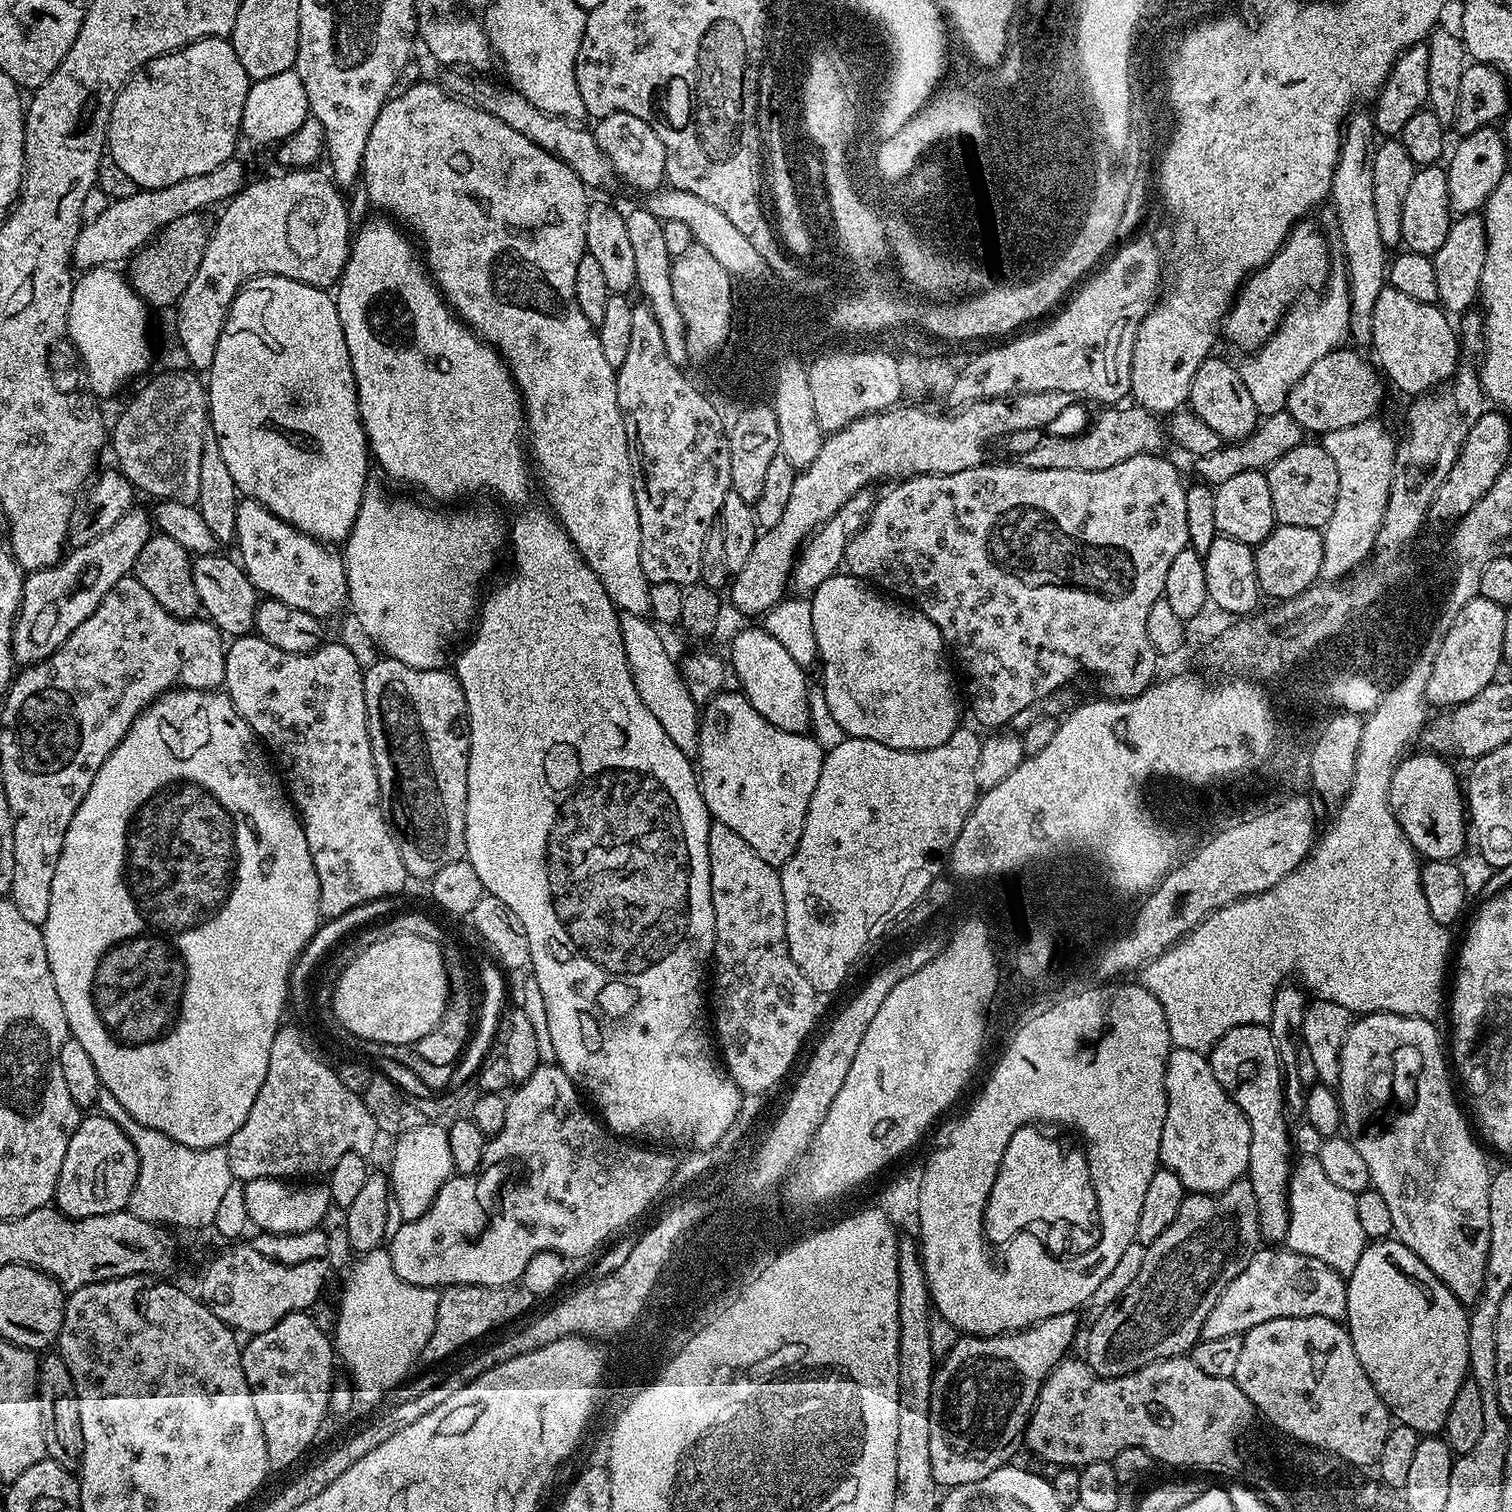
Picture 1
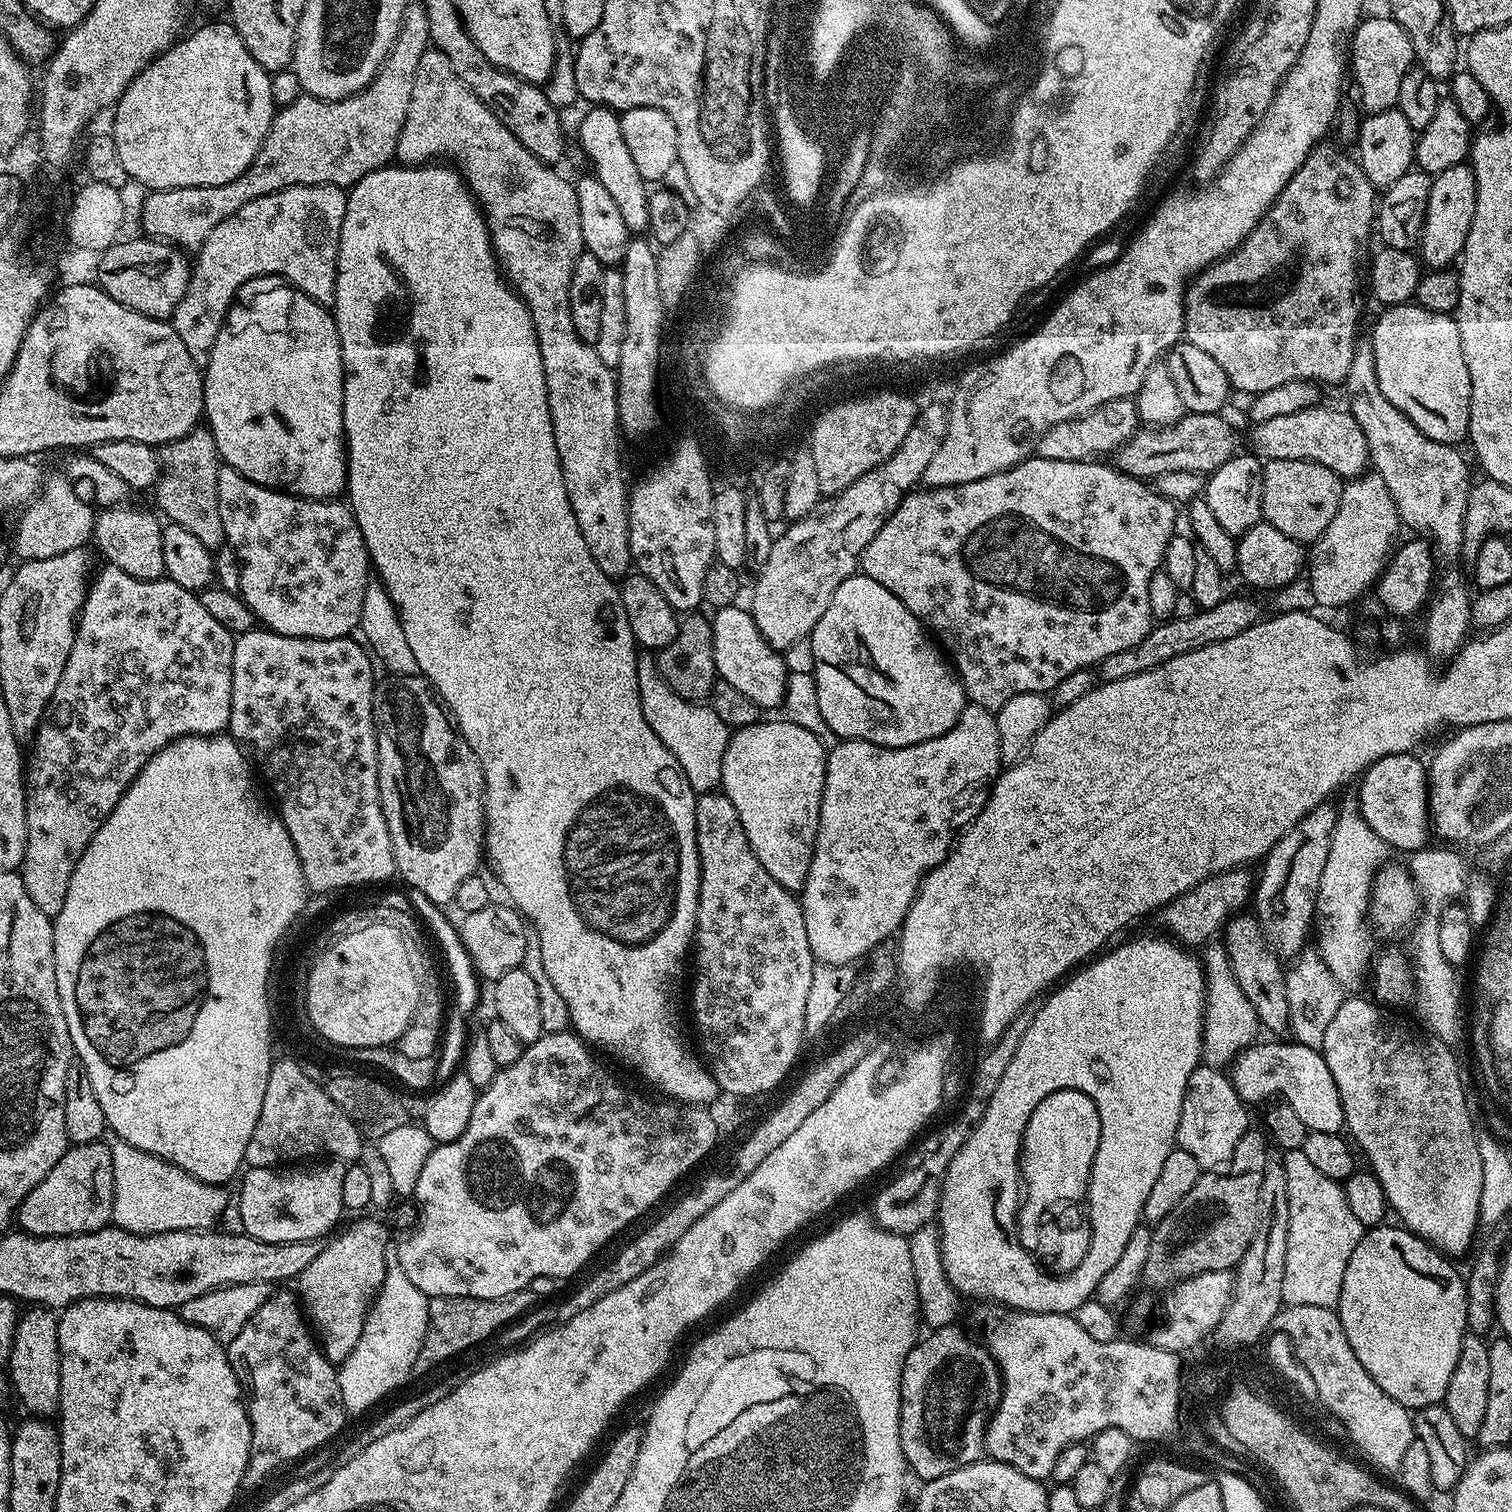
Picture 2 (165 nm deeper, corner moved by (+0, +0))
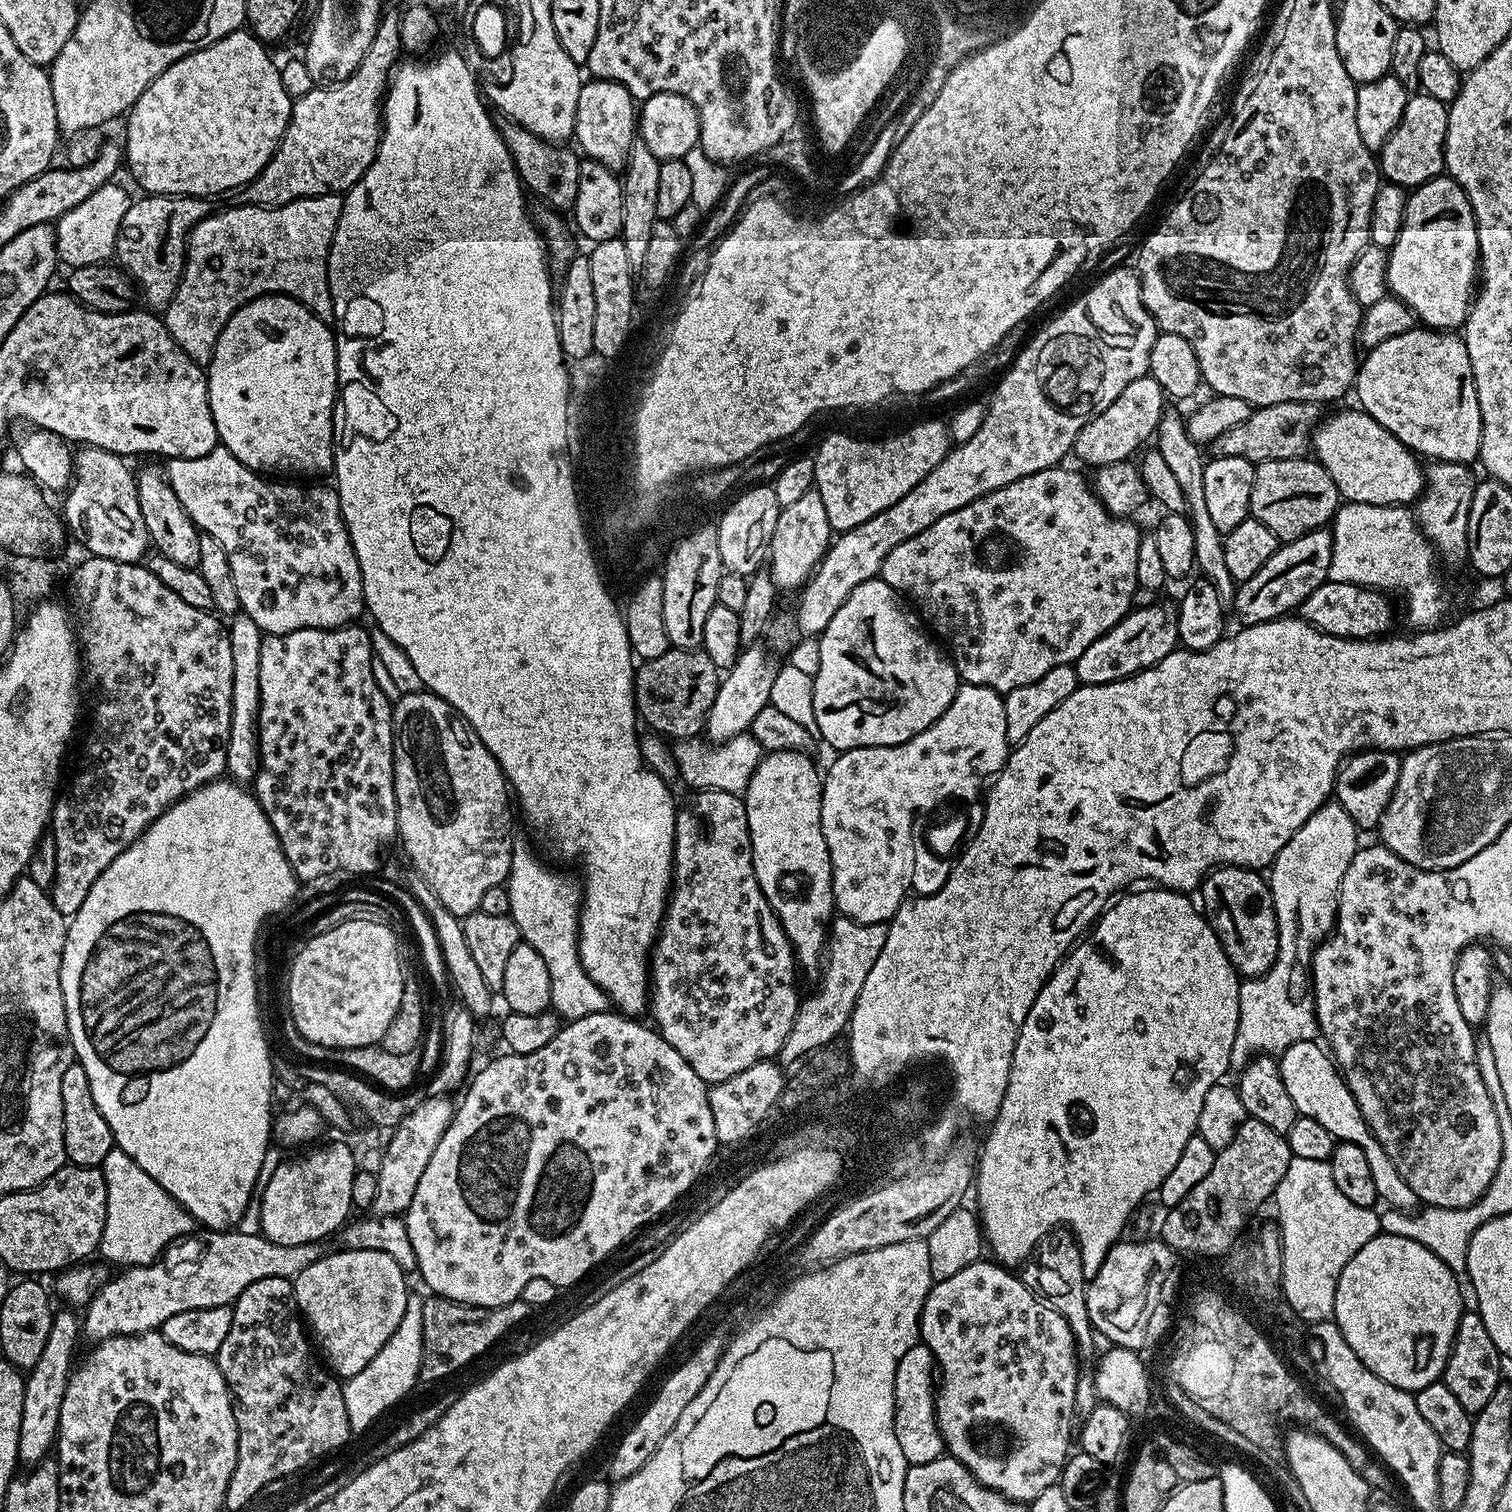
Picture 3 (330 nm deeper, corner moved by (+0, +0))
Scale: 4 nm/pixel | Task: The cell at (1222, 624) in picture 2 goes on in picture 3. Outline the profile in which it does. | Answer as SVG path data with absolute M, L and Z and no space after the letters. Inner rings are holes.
M1327 527L1315 528L1310 534L1302 534L1302 538L1281 543L1254 578L1239 581L1236 595L1230 601L1230 608L1241 620L1239 623L1244 626L1261 624L1295 613L1300 604L1328 580L1333 554L1334 542Z

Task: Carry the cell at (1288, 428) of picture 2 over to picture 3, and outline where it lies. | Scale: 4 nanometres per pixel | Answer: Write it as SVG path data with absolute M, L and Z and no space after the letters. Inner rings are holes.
M1363 410L1325 415L1312 434L1314 458L1334 478L1341 501L1370 506L1412 506L1420 499L1426 472L1417 453L1408 451L1402 441Z

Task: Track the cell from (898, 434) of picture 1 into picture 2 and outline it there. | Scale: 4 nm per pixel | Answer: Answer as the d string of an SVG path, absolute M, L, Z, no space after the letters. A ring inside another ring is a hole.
M1123 396L1114 398L1110 402L1093 408L1091 412L1085 412L1083 416L1075 416L1073 420L1067 420L1049 428L1034 445L1035 455L1047 460L1087 460L1100 458L1103 452L1115 453L1117 448L1136 435L1138 425L1141 423L1140 415L1136 409L1135 399Z

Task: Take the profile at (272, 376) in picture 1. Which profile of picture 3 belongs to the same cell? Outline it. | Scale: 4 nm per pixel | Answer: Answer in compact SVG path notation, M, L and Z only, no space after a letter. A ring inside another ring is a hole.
M273 294L271 296L259 296L250 302L246 302L232 315L230 322L222 330L218 342L214 346L212 361L206 366L208 378L208 401L210 402L210 414L214 418L217 441L238 462L242 462L252 472L261 474L276 474L272 472L285 472L288 478L320 478L323 472L331 473L336 463L334 451L334 437L332 434L332 415L336 409L336 397L338 389L338 362L336 361L336 334L325 321L319 320L312 311L297 300L291 300L288 296Z

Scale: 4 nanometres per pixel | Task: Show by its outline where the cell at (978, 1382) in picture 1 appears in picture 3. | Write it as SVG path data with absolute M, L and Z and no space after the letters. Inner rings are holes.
M922 1342L902 1354L894 1374L894 1434L898 1434L898 1443L909 1465L934 1462L945 1455L944 1439L936 1428L934 1361L932 1352Z

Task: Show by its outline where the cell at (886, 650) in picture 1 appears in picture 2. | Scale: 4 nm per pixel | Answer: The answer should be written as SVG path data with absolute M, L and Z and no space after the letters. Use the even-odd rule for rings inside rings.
M863 574L843 580L838 586L838 590L834 590L834 598L830 598L830 606L826 606L826 614L822 614L822 618L818 618L818 622L813 626L810 643L814 650L814 662L816 663L814 675L818 690L818 706L822 710L822 718L826 718L826 726L830 726L830 730L834 730L836 737L846 740L865 740L871 744L881 744L883 748L905 748L914 746L918 742L926 742L930 738L938 738L949 732L958 722L966 703L966 697L964 685L961 684L955 667L946 659L945 653L930 639L929 633L920 623L919 618L910 614L907 606L897 596L890 594L890 590L886 590L886 586L882 586L882 582L874 582L874 578Z

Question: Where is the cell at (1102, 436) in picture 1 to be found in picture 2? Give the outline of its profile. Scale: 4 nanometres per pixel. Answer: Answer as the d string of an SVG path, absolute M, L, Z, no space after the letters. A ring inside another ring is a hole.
M1194 412L1186 414L1176 424L1145 427L1116 449L1115 467L1137 478L1155 478L1170 470L1210 474L1237 451L1236 432L1222 417L1215 412Z

